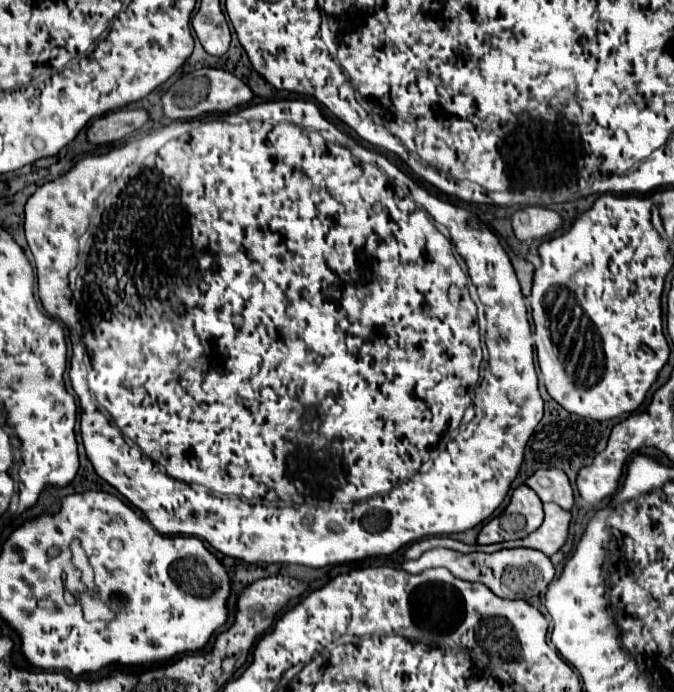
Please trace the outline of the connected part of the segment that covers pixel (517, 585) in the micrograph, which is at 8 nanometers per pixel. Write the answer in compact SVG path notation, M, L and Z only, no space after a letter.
M433 549L415 561L405 561L401 567L409 573L421 573L431 567L445 567L455 577L459 577L463 581L471 581L471 583L483 583L497 597L507 597L507 599L523 599L523 595L525 595L525 599L531 599L531 597L539 595L543 589L547 589L555 577L555 567L553 567L551 559L545 553L533 551L533 549L501 549L491 555L489 553L463 555L463 553L457 553L451 549Z

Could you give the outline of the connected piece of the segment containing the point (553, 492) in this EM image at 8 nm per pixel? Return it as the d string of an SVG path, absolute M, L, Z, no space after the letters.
M539 469L527 479L527 485L537 491L543 503L553 501L563 509L571 509L575 505L571 481L561 469Z

